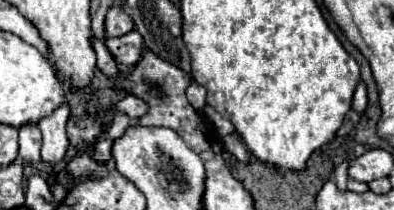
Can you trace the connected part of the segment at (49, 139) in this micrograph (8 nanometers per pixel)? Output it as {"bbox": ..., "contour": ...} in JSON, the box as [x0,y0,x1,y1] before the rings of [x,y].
{"bbox":[37,103,69,165],"contour":[[[63,103],[59,105],[51,115],[43,117],[37,127],[43,133],[43,149],[41,149],[41,159],[45,163],[55,165],[65,157],[65,151],[69,147],[67,135],[65,135],[65,123],[69,119],[69,105]]]}

